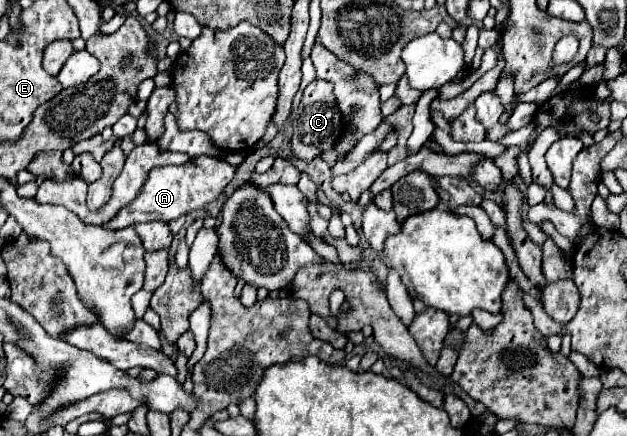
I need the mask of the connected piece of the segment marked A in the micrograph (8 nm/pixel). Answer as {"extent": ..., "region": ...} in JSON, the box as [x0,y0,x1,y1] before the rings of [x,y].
{"extent":[104,157,234,229],"region":[[[196,157],[190,159],[186,165],[178,165],[178,167],[156,167],[150,171],[150,177],[144,183],[140,195],[134,201],[130,201],[126,207],[122,207],[118,215],[104,227],[122,229],[140,221],[156,221],[156,219],[172,221],[190,211],[204,209],[224,191],[224,187],[232,181],[232,177],[234,177],[234,167],[214,157]]]}

